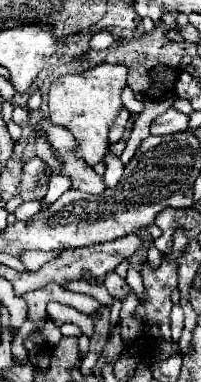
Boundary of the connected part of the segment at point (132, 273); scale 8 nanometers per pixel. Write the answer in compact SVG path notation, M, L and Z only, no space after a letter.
M130 266L128 268L128 276L126 276L126 282L128 282L128 286L136 292L136 296L142 300L144 298L144 284L142 284L142 278L140 278L140 272L134 268L134 266Z

